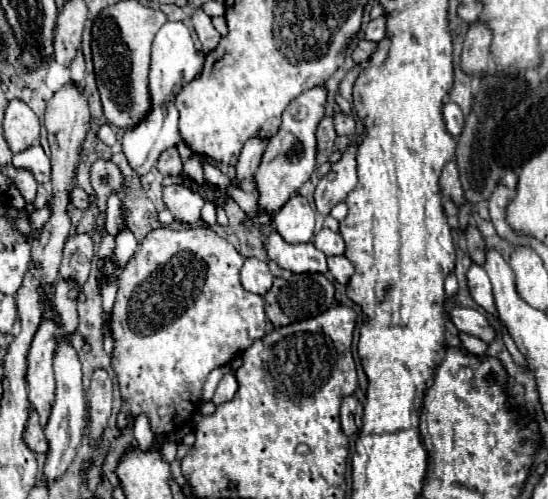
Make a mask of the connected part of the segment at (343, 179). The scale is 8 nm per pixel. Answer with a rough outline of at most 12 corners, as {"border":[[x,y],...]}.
{"border":[[349,143],[343,157],[315,189],[321,215],[357,185],[355,153]]}

